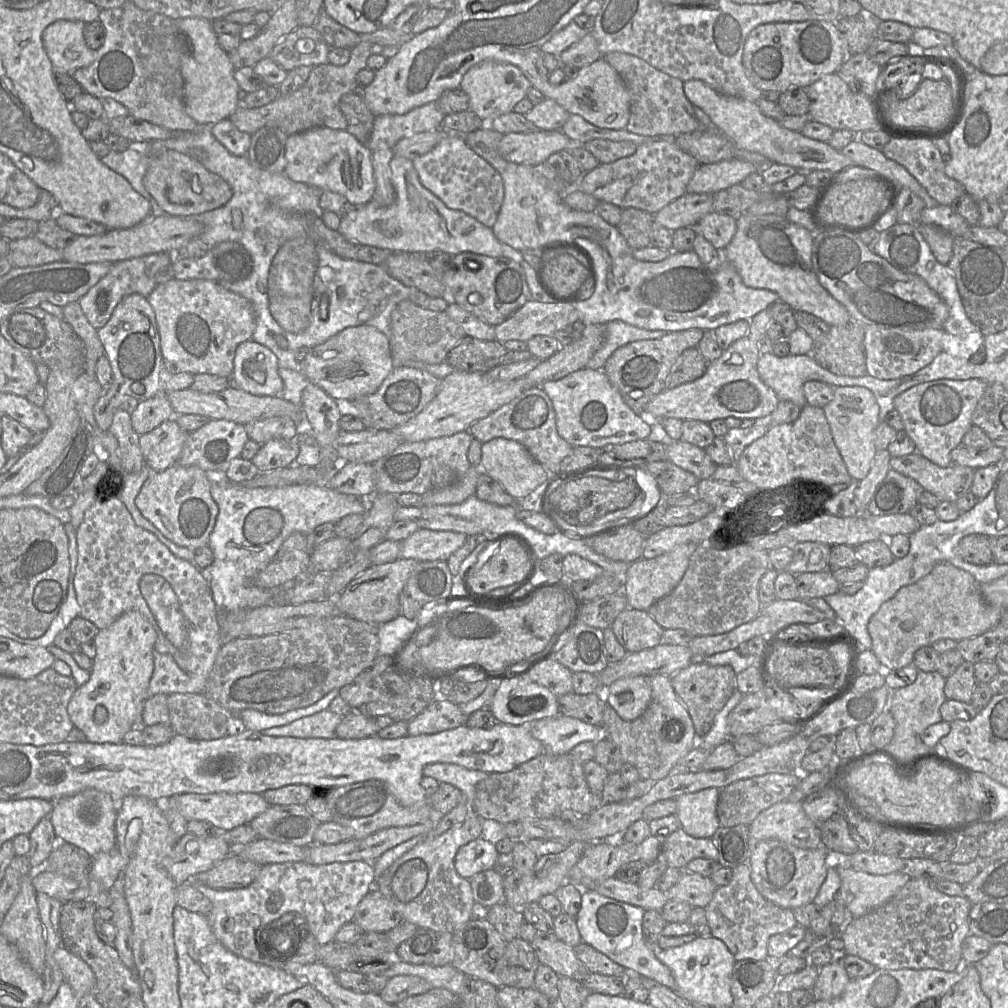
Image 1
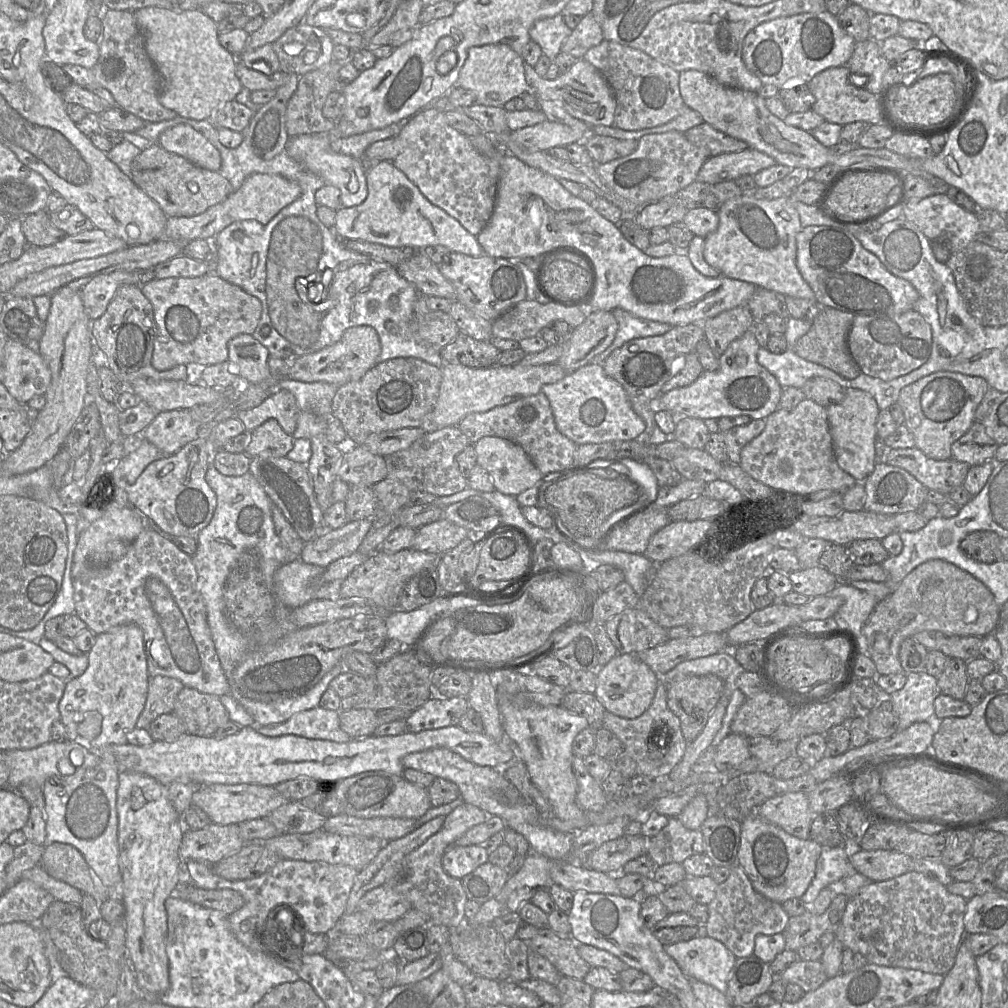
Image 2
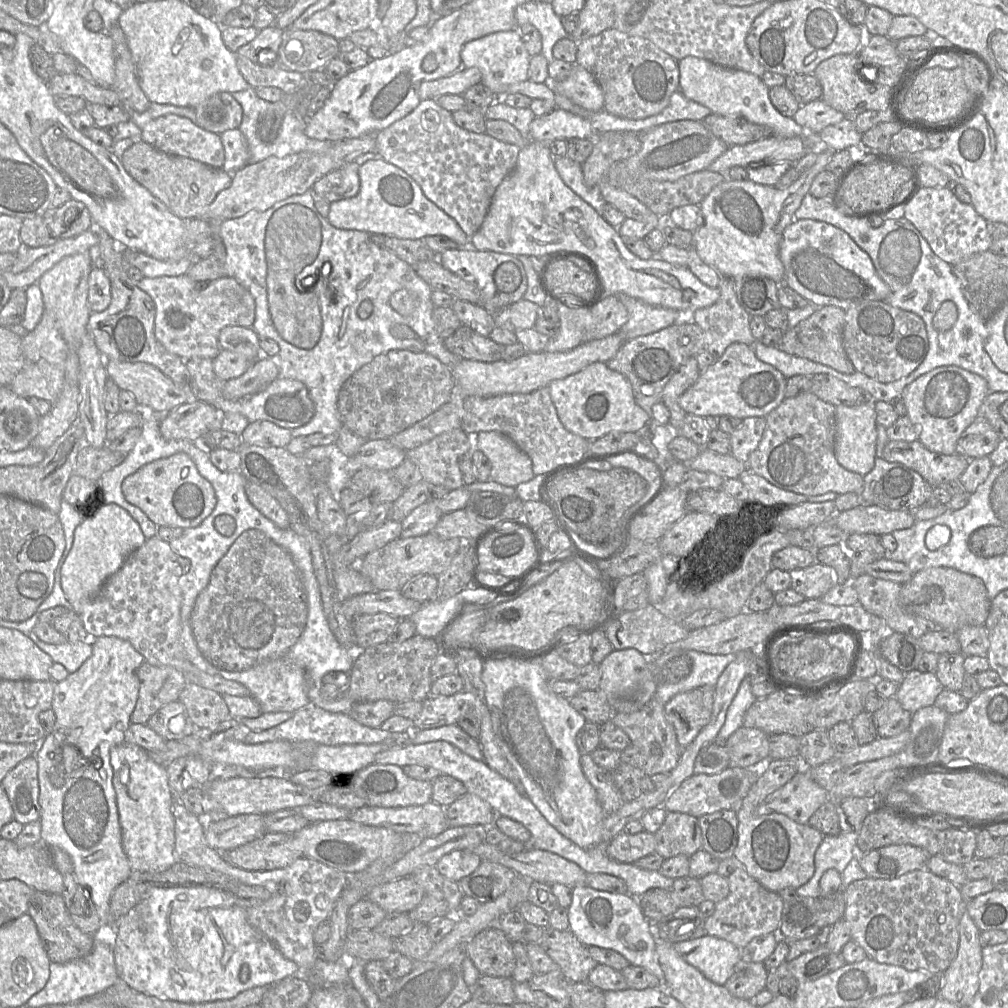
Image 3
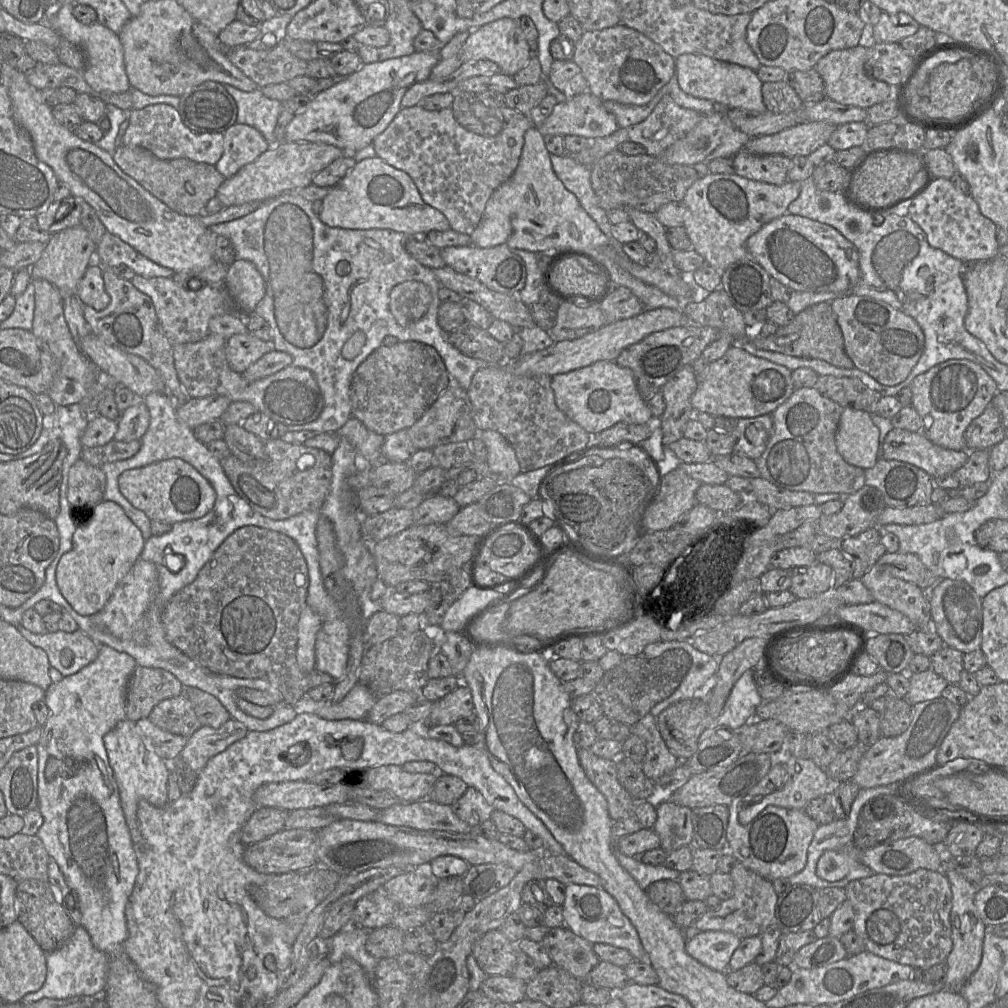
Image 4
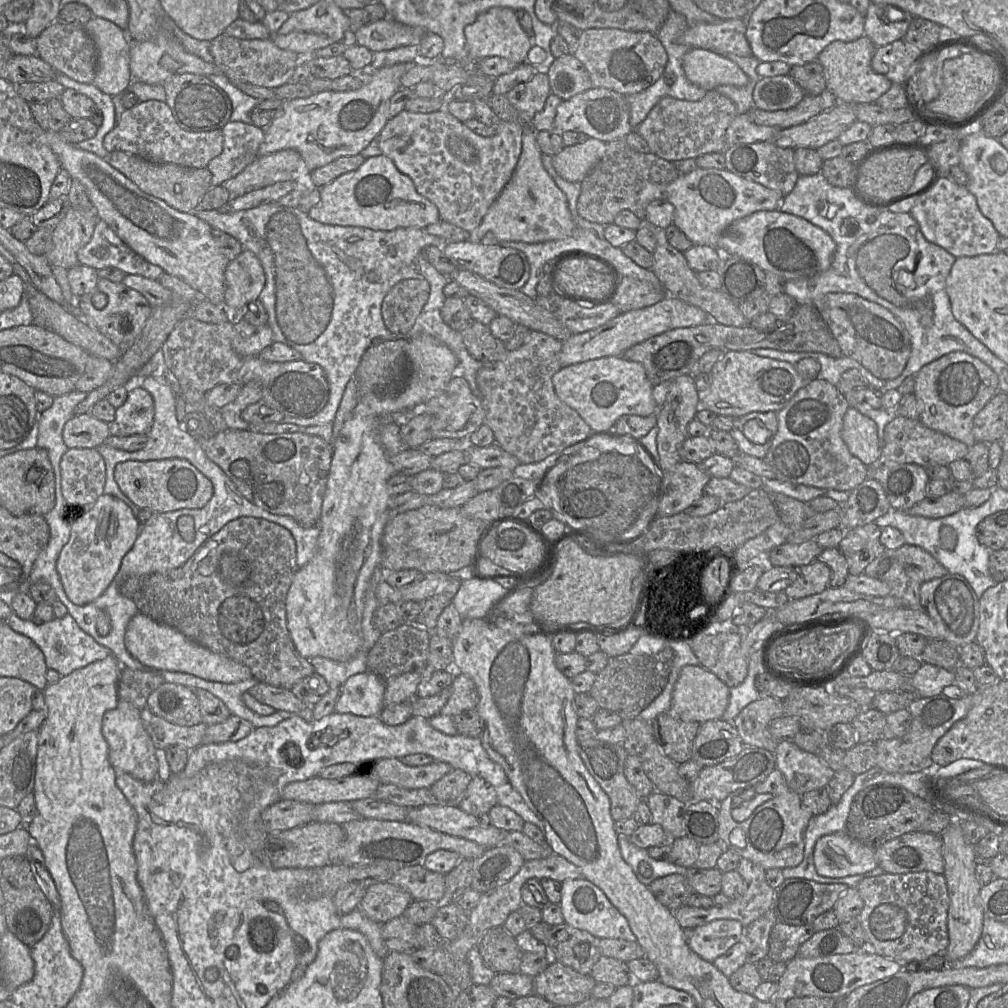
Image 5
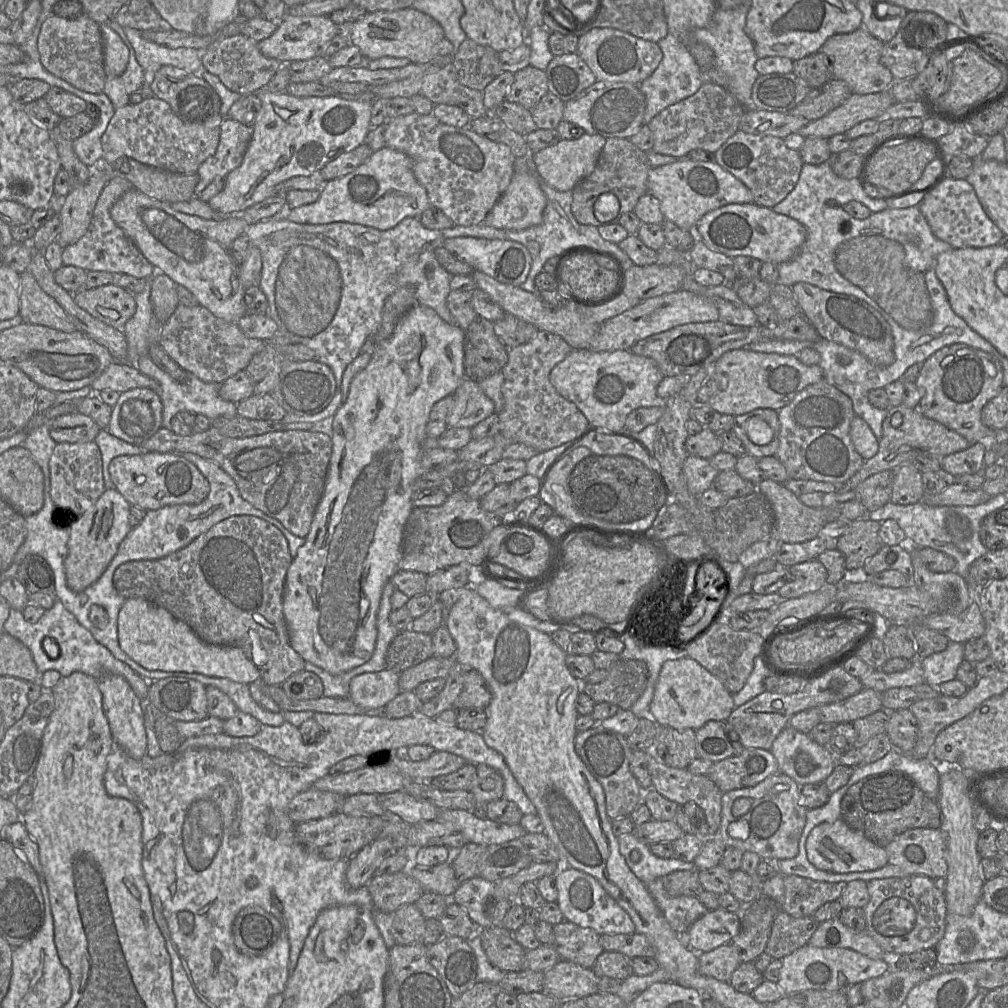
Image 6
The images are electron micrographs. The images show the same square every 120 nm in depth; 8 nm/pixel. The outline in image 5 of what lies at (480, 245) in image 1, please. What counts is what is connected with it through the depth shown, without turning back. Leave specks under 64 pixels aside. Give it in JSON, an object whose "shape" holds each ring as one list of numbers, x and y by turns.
{"shape":[[383,154,365,159,356,170,321,187,319,195,319,202,307,215,323,224,395,230,408,227,424,229,440,220,437,207,420,195,412,180]]}

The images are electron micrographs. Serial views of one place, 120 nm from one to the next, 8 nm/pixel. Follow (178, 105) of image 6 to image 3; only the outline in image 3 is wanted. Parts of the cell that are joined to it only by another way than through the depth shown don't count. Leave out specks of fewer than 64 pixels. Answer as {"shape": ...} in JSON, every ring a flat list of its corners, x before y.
{"shape":[[219,92,195,108,195,124,207,131,221,134,226,130,239,128,243,110,229,92]]}

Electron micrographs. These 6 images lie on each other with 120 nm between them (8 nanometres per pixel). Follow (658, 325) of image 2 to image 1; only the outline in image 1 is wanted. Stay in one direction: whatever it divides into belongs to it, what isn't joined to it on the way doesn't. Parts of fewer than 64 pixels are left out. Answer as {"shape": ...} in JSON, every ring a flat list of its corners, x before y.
{"shape":[[620,320,606,323,606,339,587,363,587,368,602,370,611,354,628,343,639,340,660,339,668,332,662,330,646,330,635,327]]}

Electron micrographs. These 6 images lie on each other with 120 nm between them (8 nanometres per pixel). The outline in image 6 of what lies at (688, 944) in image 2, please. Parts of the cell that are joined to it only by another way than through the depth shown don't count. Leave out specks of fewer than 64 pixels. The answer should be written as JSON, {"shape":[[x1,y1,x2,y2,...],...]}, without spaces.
{"shape":[[721,908,707,911,687,930,690,948,694,952,704,953,731,944,740,927,740,913,731,913]]}

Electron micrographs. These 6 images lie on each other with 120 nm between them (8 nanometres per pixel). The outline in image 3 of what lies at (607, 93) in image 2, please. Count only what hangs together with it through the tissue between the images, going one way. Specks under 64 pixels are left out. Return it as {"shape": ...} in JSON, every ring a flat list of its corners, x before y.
{"shape":[[578,64,565,80,550,83,554,93,567,97,586,110,597,112,604,109,604,93,600,85,590,72]]}

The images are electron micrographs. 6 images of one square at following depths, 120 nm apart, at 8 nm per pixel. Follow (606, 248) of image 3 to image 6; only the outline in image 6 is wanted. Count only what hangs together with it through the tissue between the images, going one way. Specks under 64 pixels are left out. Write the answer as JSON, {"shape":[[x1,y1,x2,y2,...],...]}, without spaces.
{"shape":[[515,158,514,174,484,223,503,230,524,230,542,221,547,198,537,180,527,172,525,159]]}

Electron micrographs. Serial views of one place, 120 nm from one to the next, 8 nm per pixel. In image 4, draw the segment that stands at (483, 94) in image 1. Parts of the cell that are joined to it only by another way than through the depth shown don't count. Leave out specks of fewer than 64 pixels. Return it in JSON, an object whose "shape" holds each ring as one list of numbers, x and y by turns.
{"shape":[[505,17,471,31,463,45,463,55,465,62,493,61,499,66,500,74,512,77,528,64,532,57,532,51,525,39,519,21]]}

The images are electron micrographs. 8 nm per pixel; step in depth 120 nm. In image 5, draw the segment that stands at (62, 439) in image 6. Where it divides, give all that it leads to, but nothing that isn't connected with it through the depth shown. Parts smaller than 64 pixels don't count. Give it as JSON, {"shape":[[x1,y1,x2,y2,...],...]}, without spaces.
{"shape":[[90,413,77,414,63,428,68,448,97,448,110,436,109,424]]}

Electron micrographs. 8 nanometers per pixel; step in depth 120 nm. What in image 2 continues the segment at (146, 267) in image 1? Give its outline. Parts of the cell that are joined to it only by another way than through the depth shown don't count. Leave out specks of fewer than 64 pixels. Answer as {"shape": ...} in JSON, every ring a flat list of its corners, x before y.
{"shape":[[116,271,93,278,81,291,85,313,91,321,103,316,117,289,122,285,139,285,137,271]]}

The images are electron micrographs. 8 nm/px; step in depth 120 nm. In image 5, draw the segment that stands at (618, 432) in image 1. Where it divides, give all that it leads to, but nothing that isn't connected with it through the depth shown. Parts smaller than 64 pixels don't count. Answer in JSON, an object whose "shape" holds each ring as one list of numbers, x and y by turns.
{"shape":[[609,356,561,367,553,376,552,384,557,397,574,409,592,432,611,428,622,416,650,416,658,405,652,396,653,385,644,367,623,356]]}

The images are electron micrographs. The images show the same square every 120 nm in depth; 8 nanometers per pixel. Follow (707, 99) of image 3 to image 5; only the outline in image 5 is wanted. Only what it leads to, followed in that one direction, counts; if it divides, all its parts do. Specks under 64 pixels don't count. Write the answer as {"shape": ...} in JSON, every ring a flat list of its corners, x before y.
{"shape":[[691,48,682,58,686,78,705,91,722,85,745,86,747,75,732,60,715,52]]}

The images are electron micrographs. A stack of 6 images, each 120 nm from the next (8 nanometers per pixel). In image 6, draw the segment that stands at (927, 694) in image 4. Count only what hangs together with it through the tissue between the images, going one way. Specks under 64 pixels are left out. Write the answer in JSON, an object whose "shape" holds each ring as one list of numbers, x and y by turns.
{"shape":[[950,641,945,650,922,659,925,683,938,688,942,683,956,679,963,661,963,644]]}

